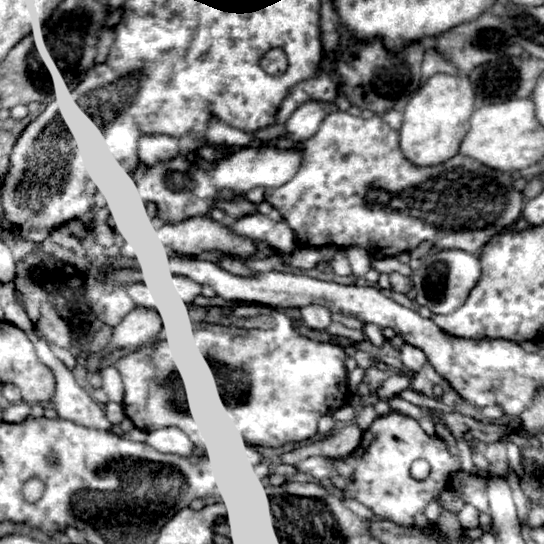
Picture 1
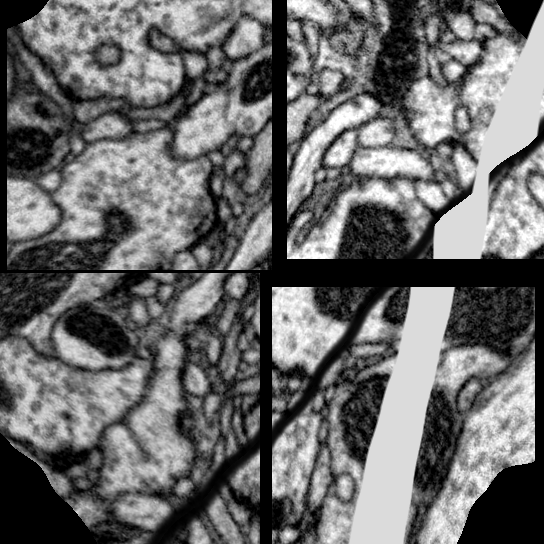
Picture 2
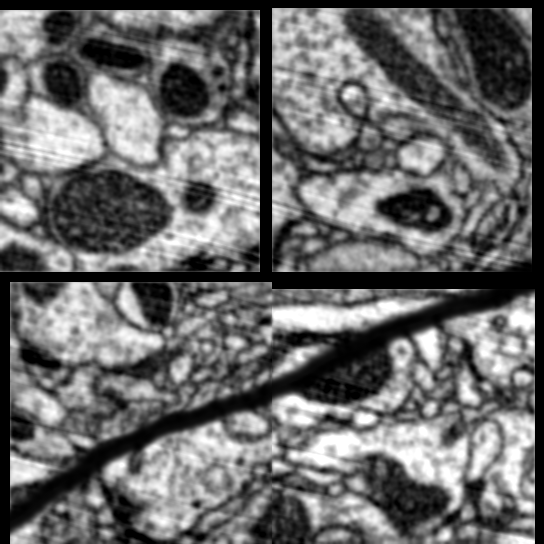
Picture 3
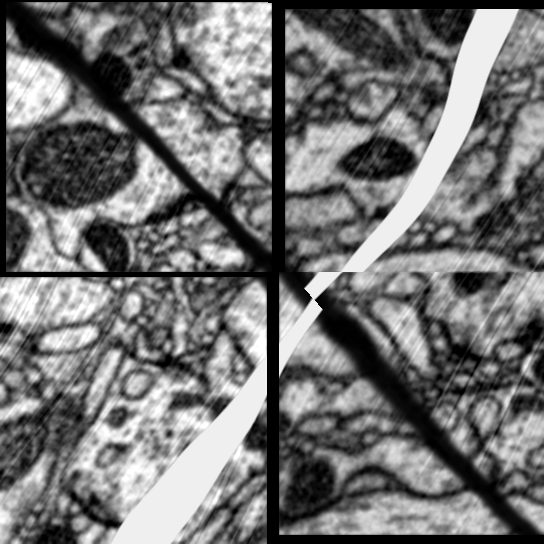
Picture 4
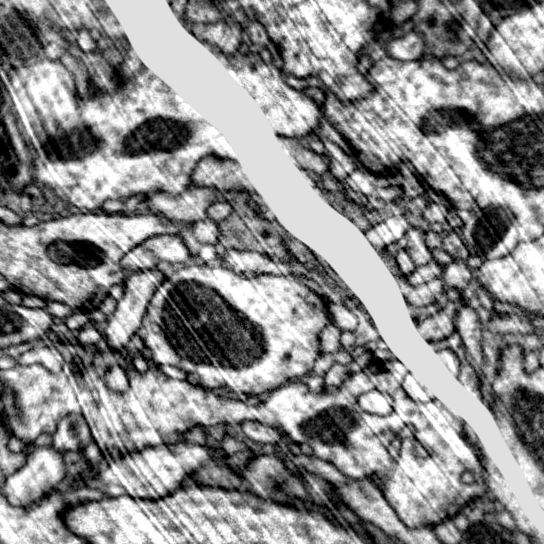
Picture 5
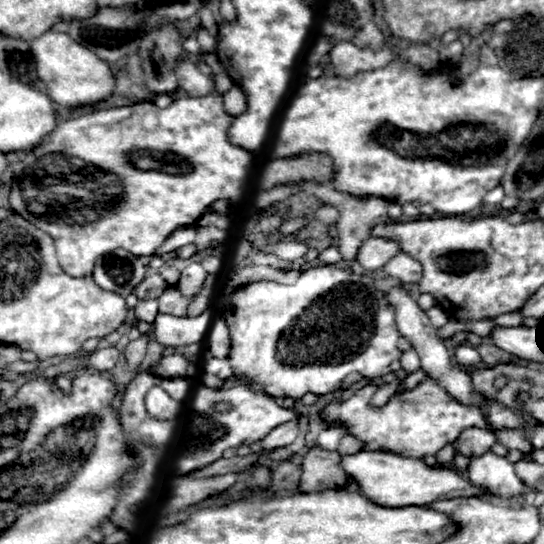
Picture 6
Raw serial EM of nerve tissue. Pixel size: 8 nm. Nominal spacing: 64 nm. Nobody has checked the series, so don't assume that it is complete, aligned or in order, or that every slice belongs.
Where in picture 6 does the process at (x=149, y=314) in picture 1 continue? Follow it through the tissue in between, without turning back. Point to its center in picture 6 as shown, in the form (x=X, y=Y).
(x=413, y=323)

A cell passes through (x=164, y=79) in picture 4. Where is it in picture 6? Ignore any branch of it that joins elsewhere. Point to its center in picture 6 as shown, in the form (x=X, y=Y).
(x=195, y=84)

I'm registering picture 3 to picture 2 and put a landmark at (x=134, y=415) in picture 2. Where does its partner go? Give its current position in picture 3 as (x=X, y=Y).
(x=118, y=365)

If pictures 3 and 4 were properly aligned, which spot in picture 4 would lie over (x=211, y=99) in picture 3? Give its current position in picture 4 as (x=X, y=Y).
(x=140, y=75)

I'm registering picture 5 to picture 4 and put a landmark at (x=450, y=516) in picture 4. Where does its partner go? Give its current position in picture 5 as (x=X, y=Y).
(x=136, y=520)

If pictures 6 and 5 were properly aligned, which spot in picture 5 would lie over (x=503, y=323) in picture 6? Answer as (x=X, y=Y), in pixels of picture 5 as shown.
(x=49, y=304)

